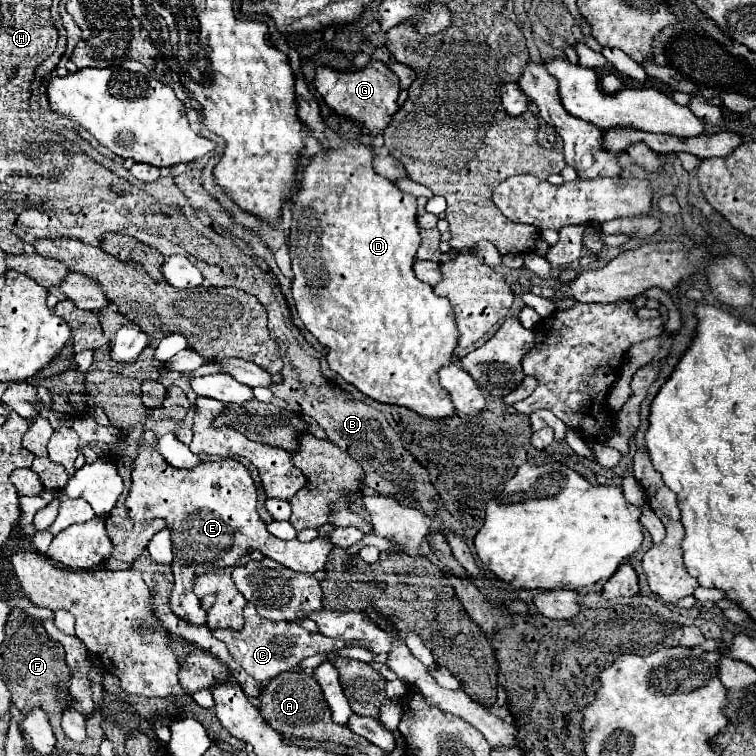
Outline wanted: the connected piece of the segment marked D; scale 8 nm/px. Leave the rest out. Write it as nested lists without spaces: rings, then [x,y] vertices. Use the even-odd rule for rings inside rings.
[[[337,116],[335,130],[337,130],[335,140],[327,142],[327,148],[321,148],[319,154],[309,158],[307,166],[301,170],[299,190],[297,190],[295,200],[291,204],[291,212],[293,212],[293,224],[291,224],[291,232],[289,232],[289,252],[291,252],[291,262],[293,262],[293,286],[291,286],[291,290],[293,290],[293,298],[295,298],[299,318],[303,320],[307,330],[321,344],[325,344],[329,348],[327,362],[329,362],[331,370],[341,374],[349,384],[353,384],[365,396],[369,396],[377,402],[407,406],[425,418],[451,416],[451,414],[455,414],[455,406],[453,406],[449,394],[437,382],[437,368],[445,366],[445,362],[449,362],[449,358],[453,356],[453,350],[457,346],[457,328],[455,328],[455,318],[453,318],[453,310],[449,306],[449,300],[437,296],[427,282],[421,282],[415,276],[415,270],[413,270],[415,254],[417,254],[417,248],[421,246],[421,236],[419,236],[419,226],[417,226],[417,200],[409,194],[403,194],[393,182],[389,182],[387,178],[381,178],[373,170],[373,158],[375,158],[373,146],[369,142],[367,132],[359,124],[355,124],[353,120],[349,120],[345,116]]]

